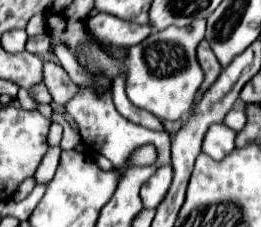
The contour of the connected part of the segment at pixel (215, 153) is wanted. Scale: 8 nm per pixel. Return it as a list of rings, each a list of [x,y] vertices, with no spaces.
[[[225,124],[209,126],[203,138],[203,152],[213,160],[223,160],[235,148],[235,130]]]

